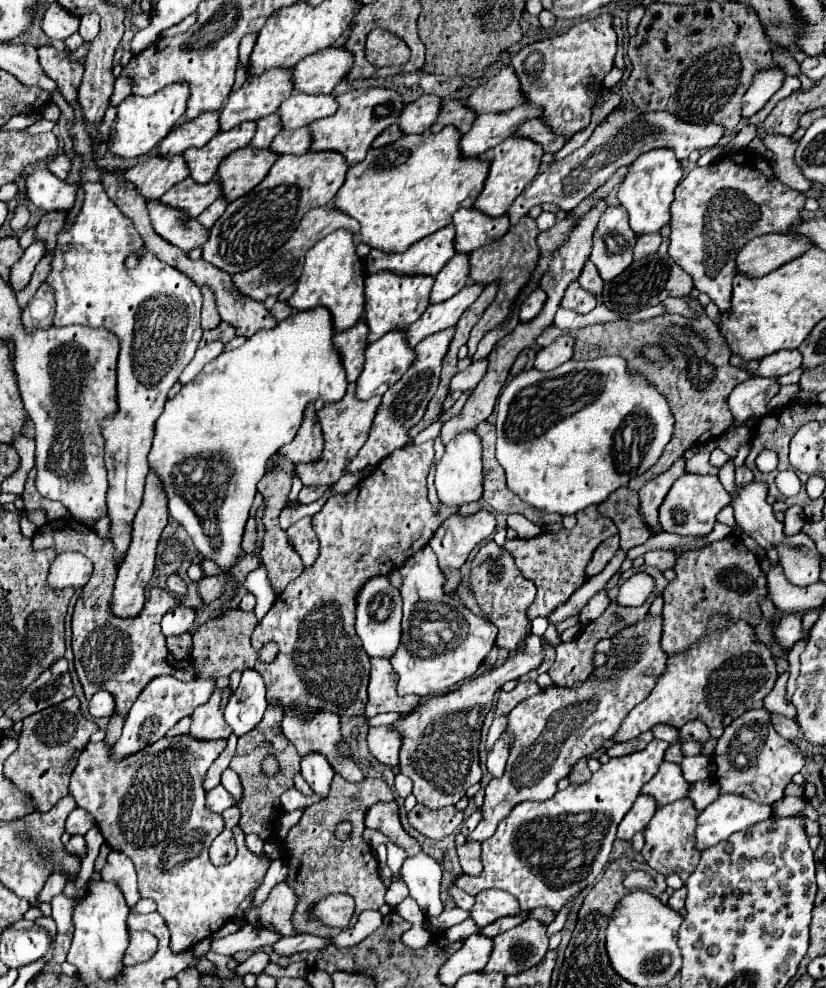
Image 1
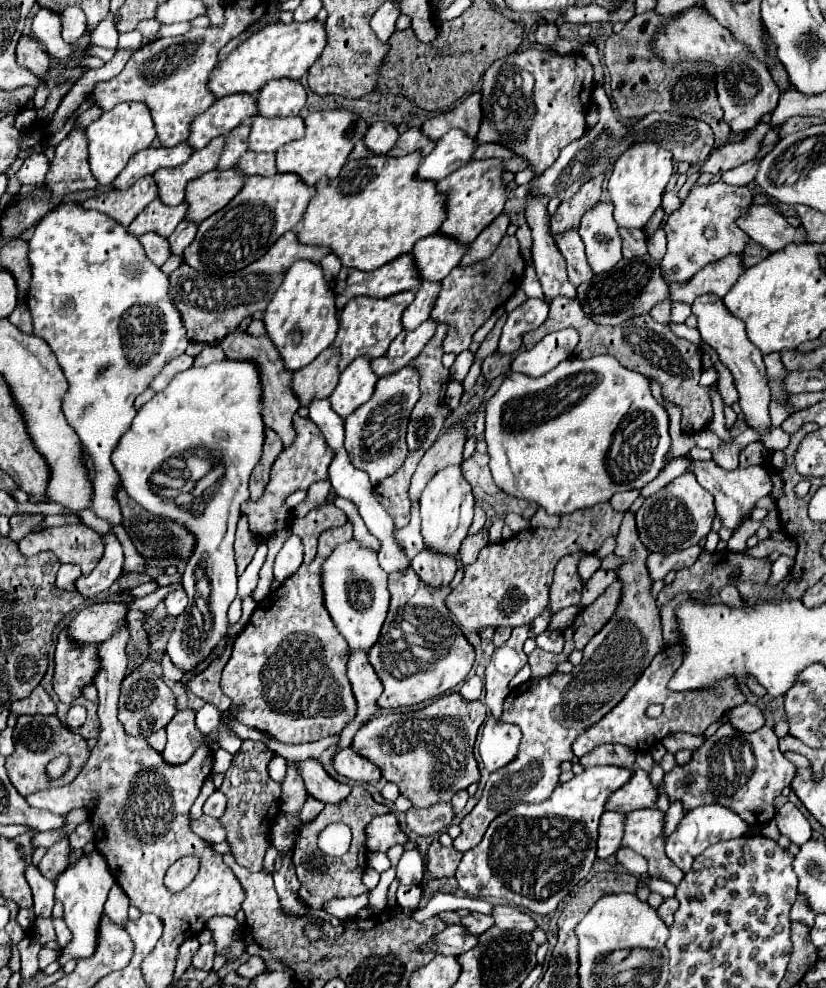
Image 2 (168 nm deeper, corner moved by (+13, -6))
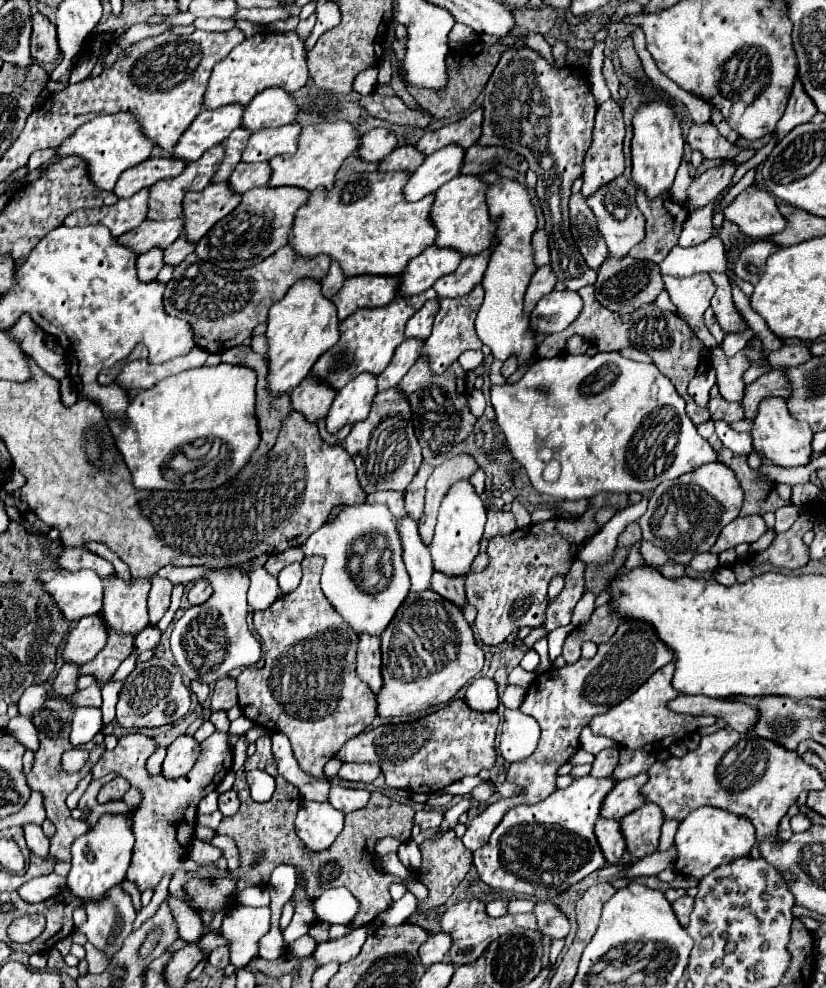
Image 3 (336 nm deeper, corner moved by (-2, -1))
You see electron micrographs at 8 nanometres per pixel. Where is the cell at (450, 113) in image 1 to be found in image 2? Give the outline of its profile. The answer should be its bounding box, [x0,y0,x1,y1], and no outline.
[388,127,436,157]

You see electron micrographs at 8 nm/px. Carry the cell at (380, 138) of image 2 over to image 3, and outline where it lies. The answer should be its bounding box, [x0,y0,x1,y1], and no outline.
[357,128,395,162]

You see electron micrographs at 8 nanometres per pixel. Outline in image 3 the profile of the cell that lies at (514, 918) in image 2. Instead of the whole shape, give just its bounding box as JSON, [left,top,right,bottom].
[533,902,569,938]

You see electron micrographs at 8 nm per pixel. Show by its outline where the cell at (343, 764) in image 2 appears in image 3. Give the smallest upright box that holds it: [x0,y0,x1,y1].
[337,764,381,784]

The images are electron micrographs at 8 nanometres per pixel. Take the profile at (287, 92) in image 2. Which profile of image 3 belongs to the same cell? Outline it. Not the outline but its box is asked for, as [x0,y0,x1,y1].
[241,88,297,130]

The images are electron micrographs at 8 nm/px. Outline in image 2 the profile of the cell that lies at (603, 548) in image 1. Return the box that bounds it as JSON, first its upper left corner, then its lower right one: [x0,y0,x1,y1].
[550,551,588,611]

